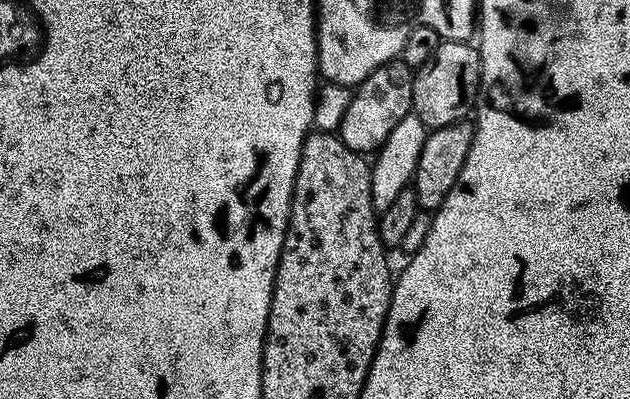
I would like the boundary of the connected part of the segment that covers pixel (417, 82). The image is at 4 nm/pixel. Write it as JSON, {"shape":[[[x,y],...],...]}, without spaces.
{"shape":[[[442,40],[439,50],[414,71],[411,112],[425,123],[426,129],[451,126],[474,111],[481,89],[481,54],[471,45],[463,40]]]}

